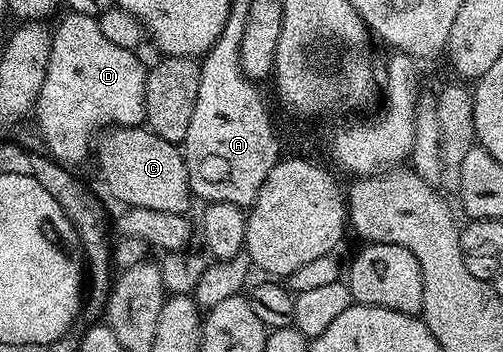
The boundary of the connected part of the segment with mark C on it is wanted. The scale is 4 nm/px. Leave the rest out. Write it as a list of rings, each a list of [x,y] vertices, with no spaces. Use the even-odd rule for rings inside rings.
[[[114,126],[101,133],[96,156],[97,152],[102,180],[107,190],[119,200],[119,205],[168,210],[168,214],[189,213],[190,179],[186,173],[186,157],[179,145],[170,144],[145,126]]]

